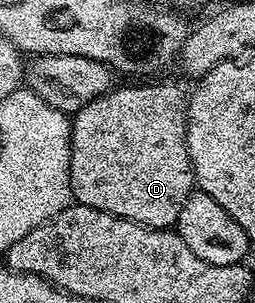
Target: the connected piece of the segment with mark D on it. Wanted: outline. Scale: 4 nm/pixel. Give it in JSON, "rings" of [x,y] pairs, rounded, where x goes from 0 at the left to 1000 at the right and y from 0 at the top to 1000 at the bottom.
{"rings":[[[580,267],[569,287],[471,287],[424,300],[400,320],[353,333],[306,370],[278,383],[282,396],[282,502],[275,505],[275,611],[282,650],[298,670],[337,677],[353,690],[412,696],[435,710],[478,716],[494,729],[525,729],[561,749],[616,756],[686,752],[698,716],[714,703],[714,677],[753,647],[761,627],[761,581],[753,535],[737,502],[737,327],[729,300],[686,287],[675,274],[612,274],[627,267]]]}

